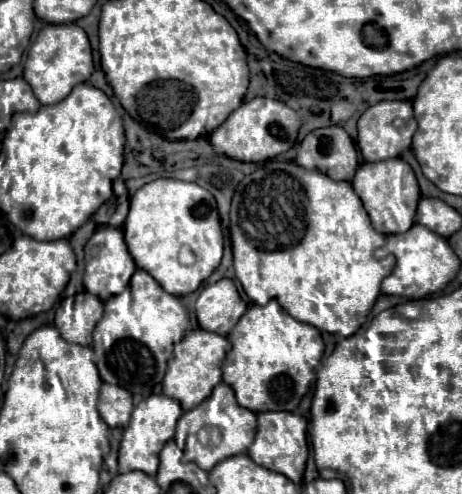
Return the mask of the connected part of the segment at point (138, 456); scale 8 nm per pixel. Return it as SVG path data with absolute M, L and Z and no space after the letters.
M150 395L148 399L142 399L134 407L132 419L130 419L128 427L124 429L124 435L120 441L120 449L118 449L120 473L142 471L142 473L154 477L158 471L158 453L160 453L162 445L174 437L176 419L180 419L180 415L182 415L182 407L178 405L178 401L174 401L166 395Z

